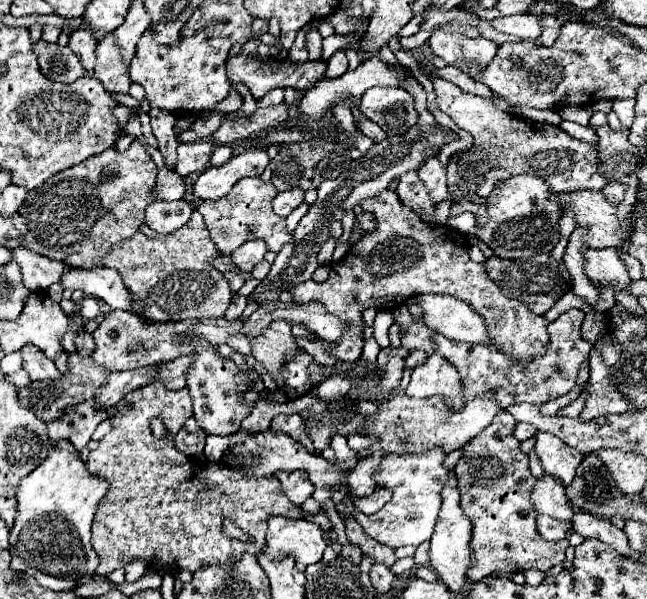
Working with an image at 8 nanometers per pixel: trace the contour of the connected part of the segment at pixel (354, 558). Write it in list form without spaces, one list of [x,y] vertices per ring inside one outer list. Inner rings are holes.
[[[345,545],[343,549],[341,549],[341,553],[339,553],[341,557],[345,557],[345,559],[351,559],[351,563],[359,563],[361,561],[361,555],[363,555],[363,551],[357,547],[357,545]]]

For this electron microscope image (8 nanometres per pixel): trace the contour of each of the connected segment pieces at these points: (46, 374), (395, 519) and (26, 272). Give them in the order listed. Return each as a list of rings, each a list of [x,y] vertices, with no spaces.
[[[27,343],[23,349],[23,369],[29,373],[29,377],[33,381],[41,381],[41,379],[59,379],[61,373],[55,367],[55,363],[51,359],[45,357],[45,353],[41,349],[37,349],[33,343]]]
[[[433,447],[423,453],[405,453],[405,455],[385,455],[373,479],[377,485],[389,487],[393,491],[393,499],[372,515],[366,515],[355,508],[353,517],[362,529],[378,541],[385,543],[395,551],[397,557],[413,557],[415,547],[403,545],[419,545],[421,541],[429,541],[433,535],[433,527],[439,513],[441,489],[445,487],[451,469],[445,467],[447,453],[439,447]]]
[[[23,247],[13,249],[13,259],[21,267],[23,275],[23,285],[29,291],[45,291],[49,285],[59,281],[59,275],[67,267],[61,261],[51,261],[43,255],[37,255],[33,251],[27,251]]]

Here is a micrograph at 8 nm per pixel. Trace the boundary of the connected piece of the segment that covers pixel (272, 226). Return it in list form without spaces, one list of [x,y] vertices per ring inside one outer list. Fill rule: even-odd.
[[[243,177],[229,195],[217,201],[199,201],[197,211],[203,215],[205,225],[209,229],[211,241],[223,255],[231,255],[245,241],[263,239],[269,251],[279,253],[285,243],[291,241],[291,233],[285,229],[285,219],[273,213],[271,201],[277,197],[277,189],[273,183],[265,183],[261,177]]]

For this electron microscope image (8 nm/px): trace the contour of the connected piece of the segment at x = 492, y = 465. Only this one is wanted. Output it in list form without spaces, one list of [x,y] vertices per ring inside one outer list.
[[[501,411],[487,429],[483,429],[475,439],[471,439],[463,447],[463,457],[455,465],[455,479],[457,479],[459,493],[461,493],[461,509],[473,523],[471,547],[475,551],[475,563],[467,575],[474,582],[487,577],[487,565],[493,565],[495,567],[493,571],[503,571],[503,573],[527,571],[527,569],[547,571],[553,565],[559,565],[565,561],[565,549],[569,547],[567,539],[545,541],[537,533],[537,527],[535,527],[537,513],[531,503],[531,491],[533,491],[533,485],[537,483],[537,479],[529,471],[529,457],[525,453],[521,453],[519,441],[513,437],[515,423],[517,421],[511,413]]]

